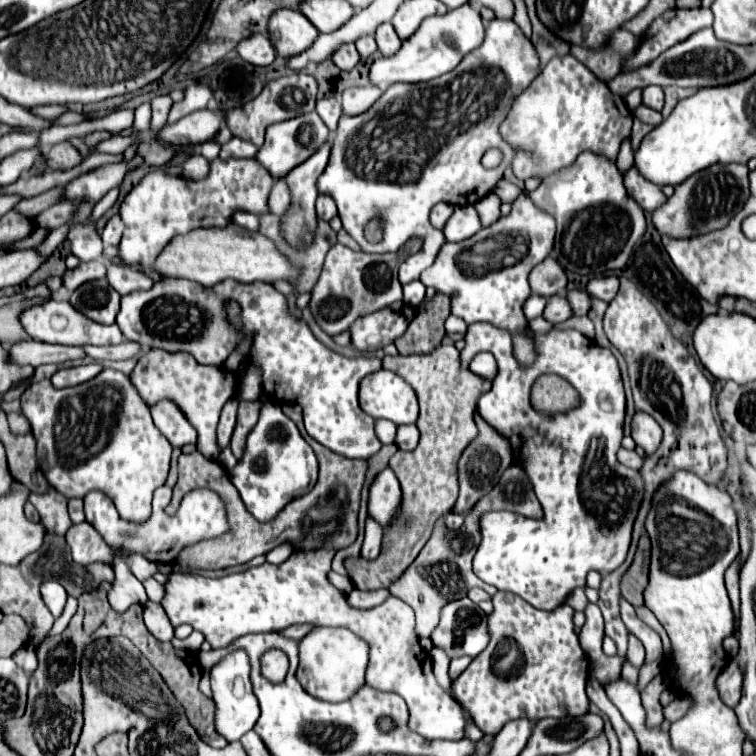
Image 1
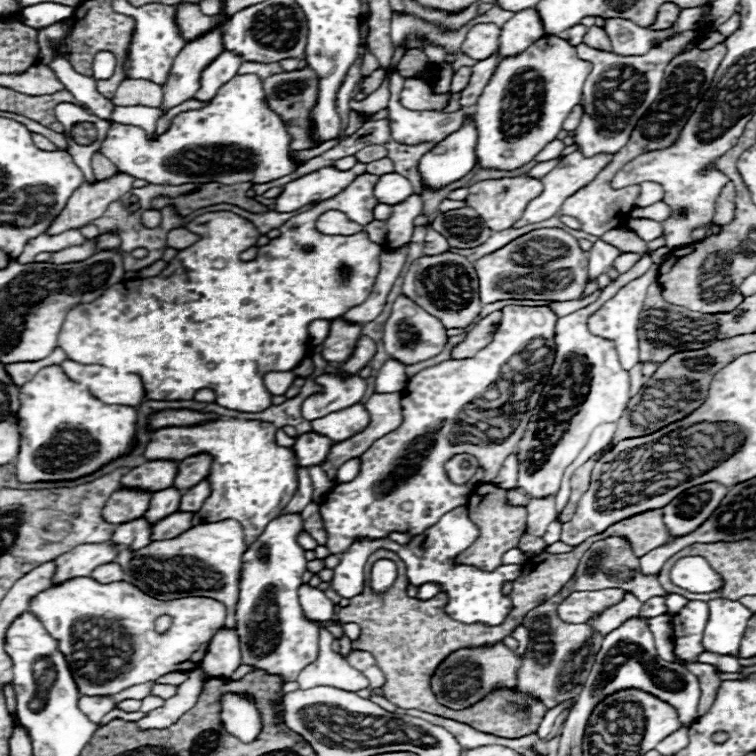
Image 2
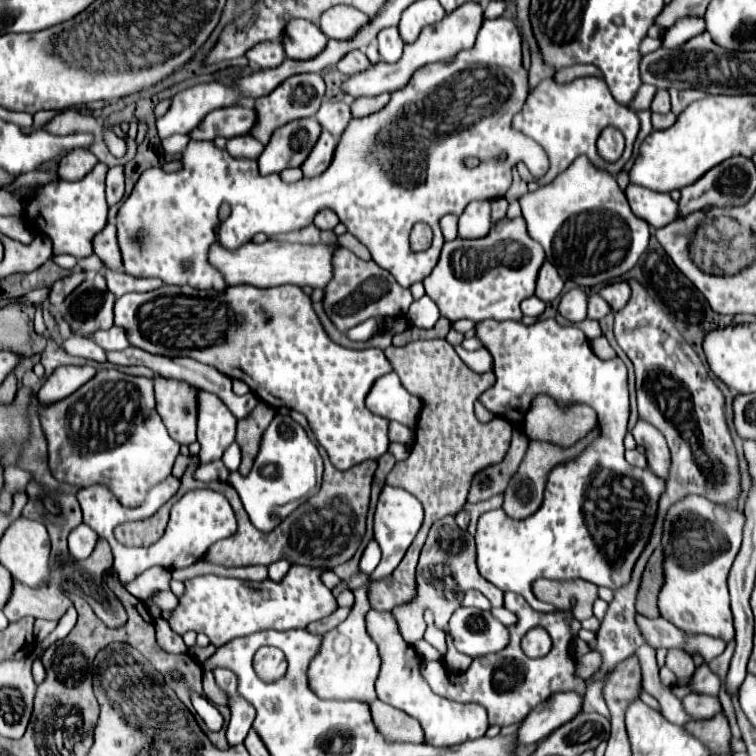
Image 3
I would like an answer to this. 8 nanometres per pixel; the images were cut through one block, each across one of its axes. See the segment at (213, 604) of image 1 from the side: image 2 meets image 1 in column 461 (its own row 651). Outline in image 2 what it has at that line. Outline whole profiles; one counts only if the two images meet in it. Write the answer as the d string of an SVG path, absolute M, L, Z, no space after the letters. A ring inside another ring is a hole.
M710 600L708 602L708 622L704 628L702 644L706 652L736 656L740 652L740 640L746 630L746 622L752 612L740 602L732 600Z

